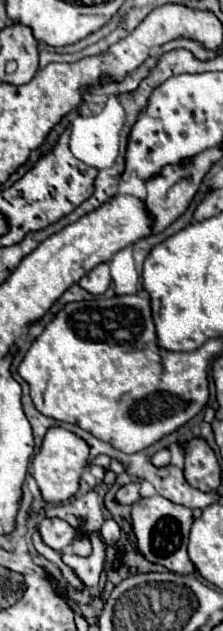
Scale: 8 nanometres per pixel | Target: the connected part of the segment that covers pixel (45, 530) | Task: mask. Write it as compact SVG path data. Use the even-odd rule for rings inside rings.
M57 517L43 519L39 523L39 531L41 531L43 541L53 549L67 549L69 543L73 541L73 533L71 533L69 525Z

